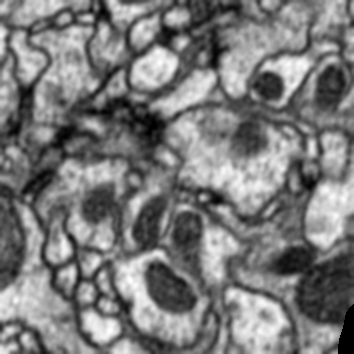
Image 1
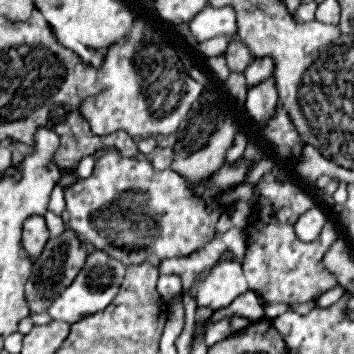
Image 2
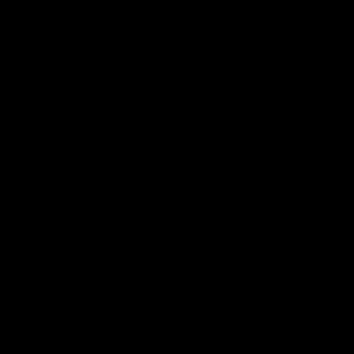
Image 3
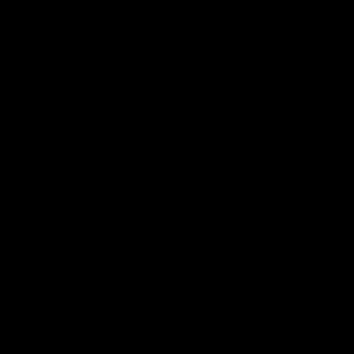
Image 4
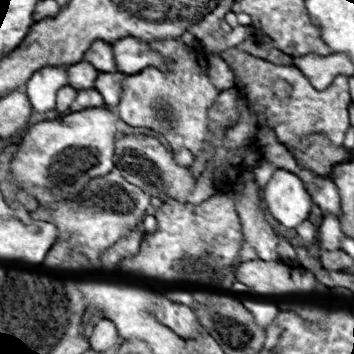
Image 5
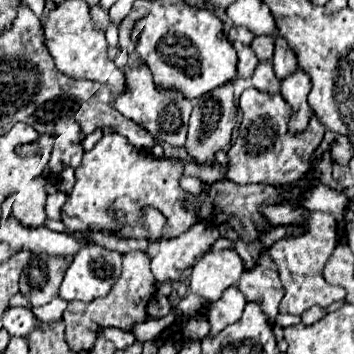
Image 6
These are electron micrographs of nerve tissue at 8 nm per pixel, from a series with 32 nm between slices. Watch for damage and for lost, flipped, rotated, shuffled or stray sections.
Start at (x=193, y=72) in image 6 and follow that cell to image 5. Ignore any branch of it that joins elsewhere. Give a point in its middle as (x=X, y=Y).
(x=53, y=159)

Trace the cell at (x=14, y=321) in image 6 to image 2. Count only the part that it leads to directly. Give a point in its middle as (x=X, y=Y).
(x=13, y=344)

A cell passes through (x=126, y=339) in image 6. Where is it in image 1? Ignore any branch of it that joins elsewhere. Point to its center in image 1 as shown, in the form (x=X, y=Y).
(x=250, y=5)

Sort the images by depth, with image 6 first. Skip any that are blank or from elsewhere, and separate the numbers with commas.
6, 1, 5, 2

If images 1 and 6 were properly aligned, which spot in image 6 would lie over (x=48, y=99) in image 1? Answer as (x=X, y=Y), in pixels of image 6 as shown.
(x=318, y=235)

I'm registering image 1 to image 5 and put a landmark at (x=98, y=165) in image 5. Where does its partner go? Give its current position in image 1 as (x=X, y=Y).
(x=158, y=260)

